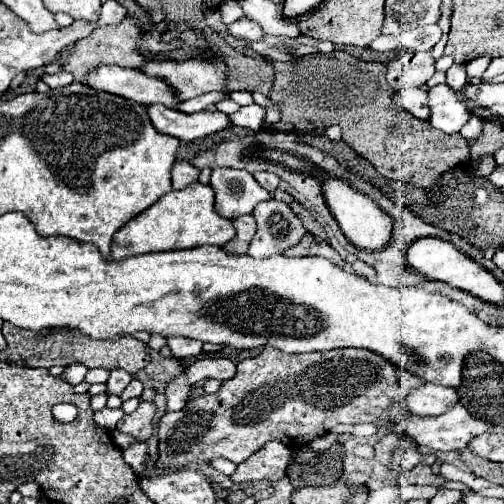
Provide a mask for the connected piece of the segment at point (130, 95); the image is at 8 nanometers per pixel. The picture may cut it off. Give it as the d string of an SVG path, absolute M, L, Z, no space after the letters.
M104 65L94 69L86 83L98 91L108 91L132 101L138 101L142 105L154 105L162 103L170 109L176 109L182 101L176 99L176 91L168 87L162 79L156 79L154 75L144 75L140 69L124 69L116 65Z

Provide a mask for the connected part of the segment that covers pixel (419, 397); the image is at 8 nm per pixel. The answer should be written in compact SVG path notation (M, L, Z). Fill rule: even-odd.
M424 383L416 391L408 393L408 409L416 415L440 415L448 407L458 403L458 393L452 387L440 387Z

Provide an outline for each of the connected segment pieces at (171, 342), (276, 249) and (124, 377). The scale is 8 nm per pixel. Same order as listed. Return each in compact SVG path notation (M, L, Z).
M170 337L168 339L168 347L172 351L174 357L184 359L184 357L196 357L202 351L202 343L194 341L194 339L186 339L186 337Z
M268 199L258 203L252 215L258 225L256 235L248 247L248 255L252 257L272 257L276 253L284 253L284 249L296 245L306 233L288 203Z
M120 367L112 369L112 371L110 371L110 377L108 377L108 381L106 381L108 393L120 395L120 393L124 391L124 387L126 387L130 381L132 381L132 375L130 375L128 371L124 371L124 369L120 369Z

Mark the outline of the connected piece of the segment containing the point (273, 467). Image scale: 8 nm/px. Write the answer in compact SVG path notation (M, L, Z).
M278 441L266 443L260 451L256 451L252 457L248 457L244 463L238 465L238 469L232 475L234 483L244 481L280 481L286 475L288 463L290 463L292 451Z

